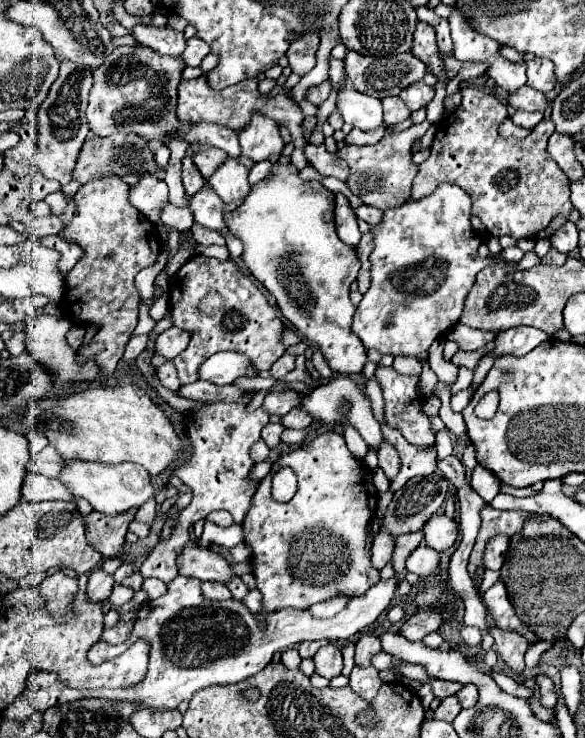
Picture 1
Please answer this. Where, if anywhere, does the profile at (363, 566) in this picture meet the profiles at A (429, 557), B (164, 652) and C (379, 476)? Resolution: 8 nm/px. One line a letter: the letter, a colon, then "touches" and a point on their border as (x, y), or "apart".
A: apart
B: touches (274, 612)
C: touches (374, 484)

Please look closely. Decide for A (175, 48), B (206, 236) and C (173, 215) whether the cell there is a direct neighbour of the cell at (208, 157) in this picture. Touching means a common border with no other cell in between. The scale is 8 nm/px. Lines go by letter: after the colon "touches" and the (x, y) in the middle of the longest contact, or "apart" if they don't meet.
A: apart
B: apart
C: apart

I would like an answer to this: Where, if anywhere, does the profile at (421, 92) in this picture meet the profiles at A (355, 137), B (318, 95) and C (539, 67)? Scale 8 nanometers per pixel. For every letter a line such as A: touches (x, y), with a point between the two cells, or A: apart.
A: apart
B: apart
C: apart

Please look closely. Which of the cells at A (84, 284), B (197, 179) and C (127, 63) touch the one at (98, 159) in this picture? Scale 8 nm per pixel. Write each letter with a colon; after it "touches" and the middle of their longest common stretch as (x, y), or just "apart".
A: touches (101, 178)
B: apart
C: touches (121, 132)

